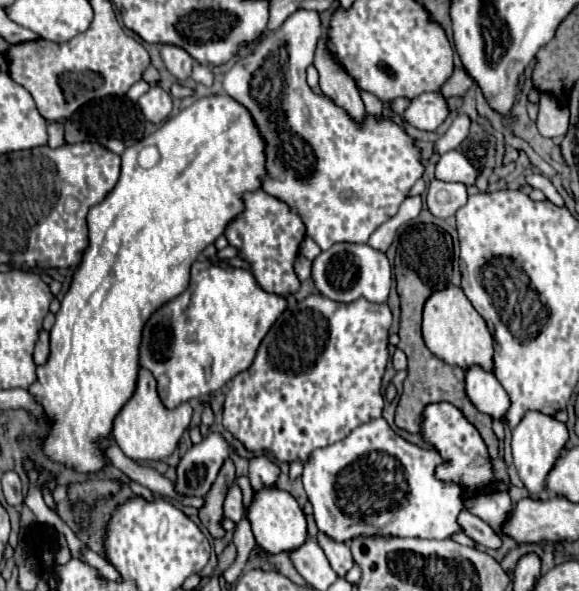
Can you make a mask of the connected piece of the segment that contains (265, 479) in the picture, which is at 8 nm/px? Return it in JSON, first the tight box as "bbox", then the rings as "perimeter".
{"bbox":[249,455,279,489],"perimeter":[[[257,455],[251,459],[249,463],[249,479],[251,479],[251,487],[253,489],[261,489],[265,485],[275,485],[277,477],[279,477],[279,467],[277,463],[273,463],[267,455]]]}

